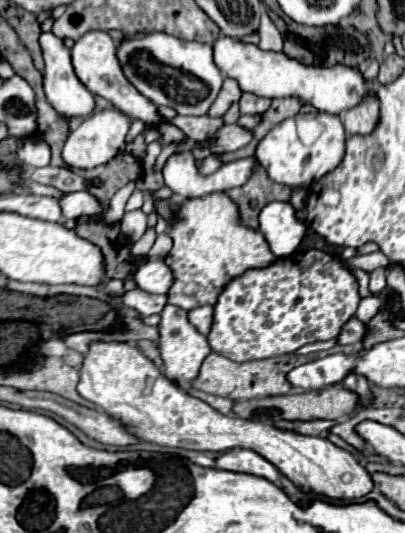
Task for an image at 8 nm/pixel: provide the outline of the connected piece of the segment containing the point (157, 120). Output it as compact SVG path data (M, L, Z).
M93 30L93 32L87 32L85 36L81 36L73 50L71 50L71 56L73 56L73 68L75 68L75 74L77 78L97 96L103 96L105 100L113 102L113 106L117 110L121 110L123 114L131 116L131 118L137 118L145 124L149 124L153 130L157 130L163 138L163 144L181 144L187 140L187 136L183 134L181 128L177 128L175 124L171 124L167 118L163 118L159 112L157 112L157 104L153 104L149 98L145 98L123 74L123 68L117 60L117 44L111 40L111 36L107 32L101 32L101 30Z

